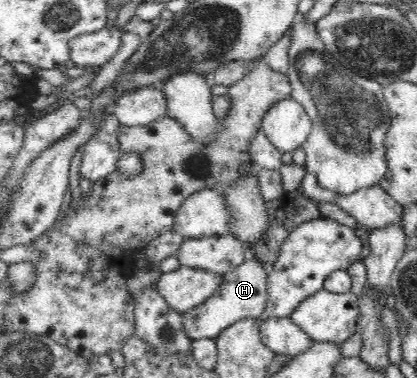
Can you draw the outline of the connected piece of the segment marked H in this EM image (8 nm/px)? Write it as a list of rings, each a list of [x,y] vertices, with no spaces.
[[[248,254],[237,269],[223,275],[219,289],[207,301],[182,315],[182,328],[187,337],[193,340],[215,339],[219,333],[233,325],[234,321],[246,317],[259,319],[265,309],[267,298],[268,276],[264,265],[252,254]]]

